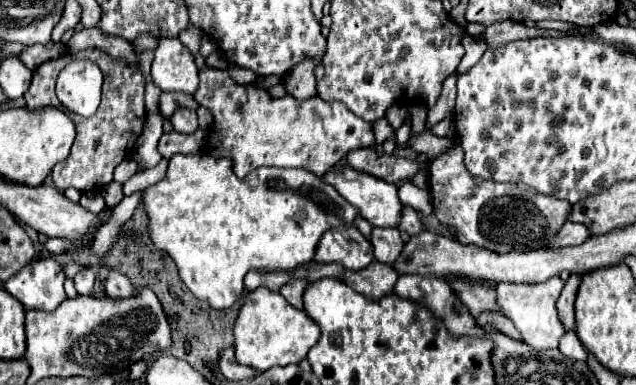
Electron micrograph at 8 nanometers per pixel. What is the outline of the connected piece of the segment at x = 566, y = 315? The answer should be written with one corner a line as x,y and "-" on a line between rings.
571,274
571,278
569,278
567,284
563,286
561,296
559,296
559,300
557,300
557,312
559,312
559,318
566,331
575,328
575,308
573,308
573,302
575,302
575,294
577,294
579,280
581,280
581,276

